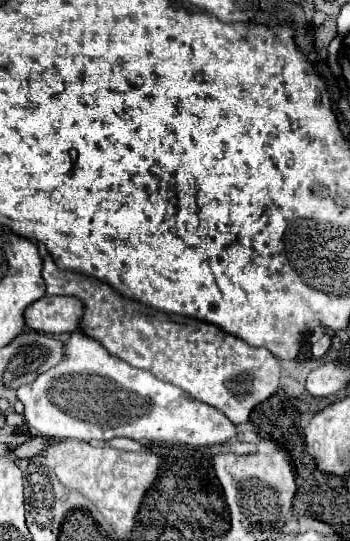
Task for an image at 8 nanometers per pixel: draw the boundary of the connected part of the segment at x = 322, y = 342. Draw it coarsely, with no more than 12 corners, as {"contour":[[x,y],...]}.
{"contour":[[319,334],[311,346],[315,358],[329,350],[331,336]]}

